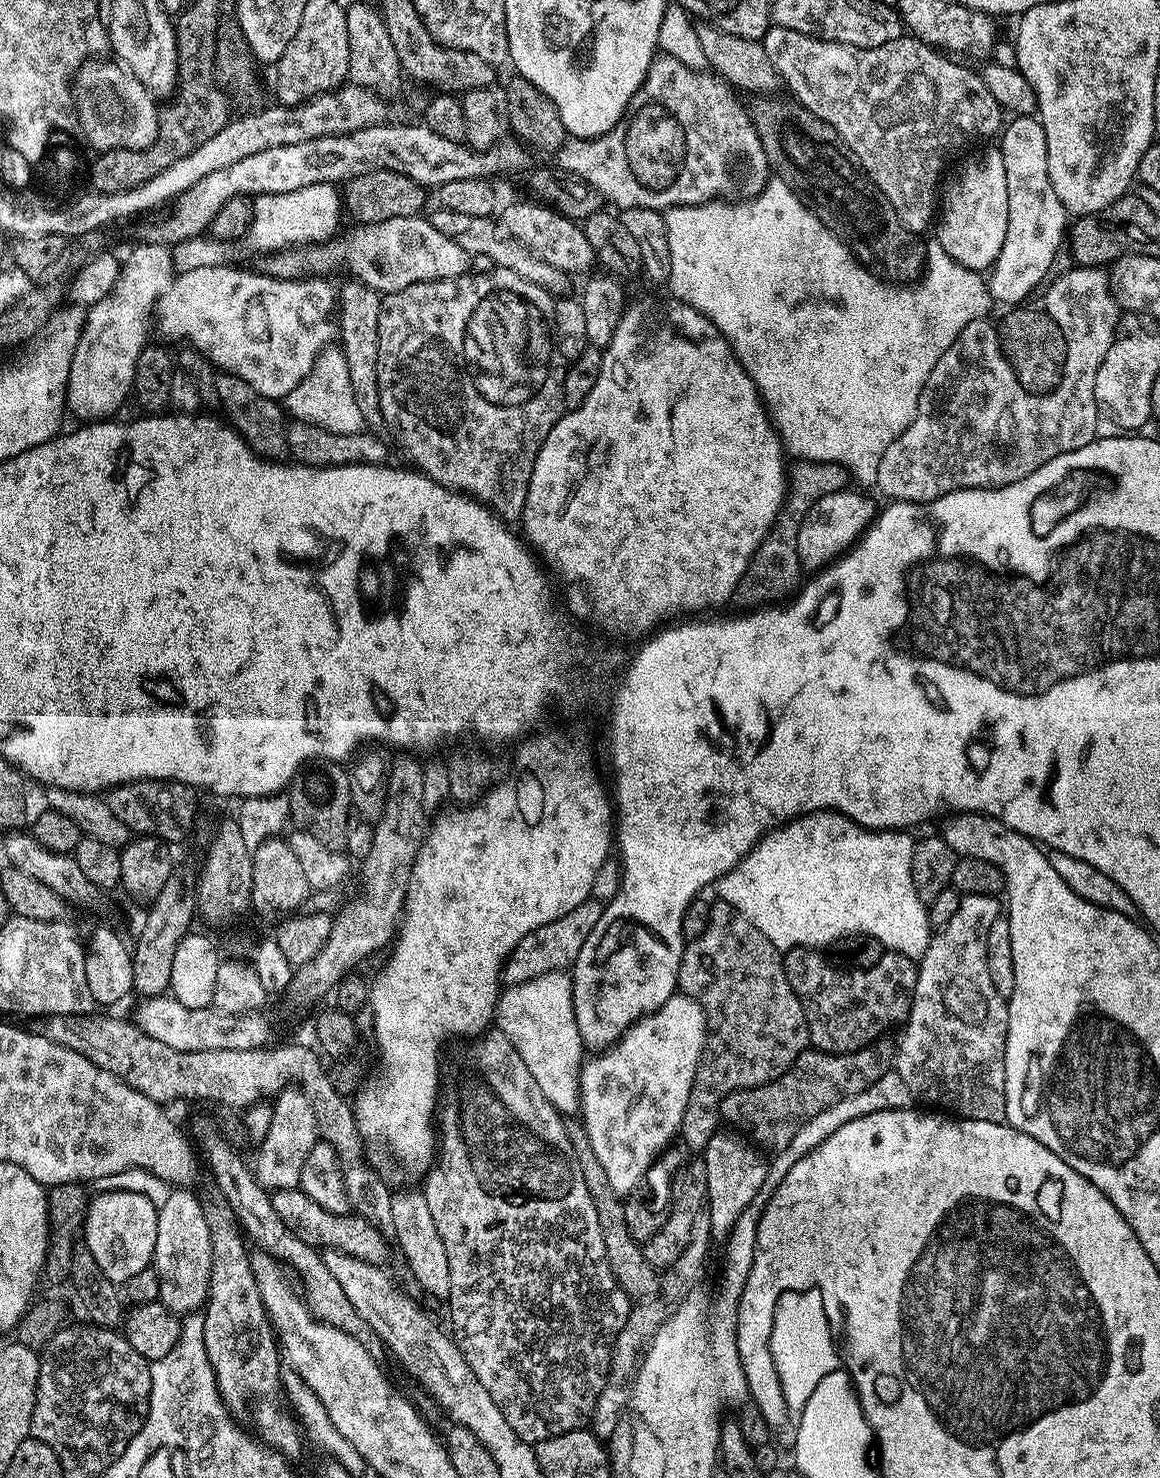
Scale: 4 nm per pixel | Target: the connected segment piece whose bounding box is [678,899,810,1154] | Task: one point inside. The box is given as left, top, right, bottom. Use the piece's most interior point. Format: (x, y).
(755, 1027)

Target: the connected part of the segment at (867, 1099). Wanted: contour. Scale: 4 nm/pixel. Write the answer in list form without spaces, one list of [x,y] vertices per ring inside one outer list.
[[[894,1068],[883,1071],[878,1079],[873,1082],[868,1089],[857,1094],[857,1096],[849,1097],[843,1103],[842,1107],[837,1110],[829,1109],[821,1113],[821,1115],[809,1119],[801,1129],[799,1138],[791,1140],[785,1148],[776,1152],[773,1158],[769,1161],[766,1174],[766,1182],[768,1184],[777,1184],[784,1180],[789,1170],[801,1160],[808,1152],[812,1152],[821,1142],[830,1136],[835,1129],[838,1128],[848,1119],[854,1115],[877,1112],[878,1110],[888,1109],[904,1109],[913,1105],[914,1097],[912,1091],[906,1082],[903,1081],[902,1076],[896,1072]]]

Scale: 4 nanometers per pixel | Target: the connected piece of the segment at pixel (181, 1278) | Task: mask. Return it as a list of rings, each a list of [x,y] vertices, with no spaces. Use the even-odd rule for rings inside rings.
[[[172,1190],[159,1205],[157,1244],[152,1259],[160,1279],[159,1303],[173,1314],[192,1314],[208,1299],[211,1272],[210,1232],[199,1199],[188,1190]]]

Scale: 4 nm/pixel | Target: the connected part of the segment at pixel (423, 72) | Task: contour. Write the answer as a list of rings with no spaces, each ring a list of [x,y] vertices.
[[[392,24],[391,32],[396,32],[396,45],[391,47],[391,51],[400,59],[401,66],[408,71],[405,73],[429,89],[436,88],[432,90],[437,93],[463,94],[487,84],[497,83],[497,69],[476,54],[466,50],[443,48],[435,41],[430,44],[416,44],[416,24],[412,24],[412,28],[408,28],[408,24]]]

